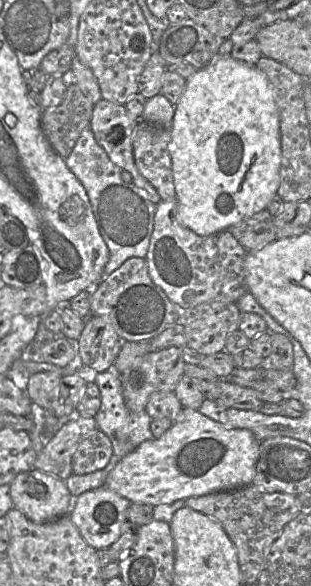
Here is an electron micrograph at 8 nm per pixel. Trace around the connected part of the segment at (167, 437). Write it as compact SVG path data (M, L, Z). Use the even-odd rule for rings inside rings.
M183 407L178 419L160 437L142 442L110 470L103 486L131 503L152 506L179 499L233 491L252 485L260 442L245 429L227 429L198 410Z

